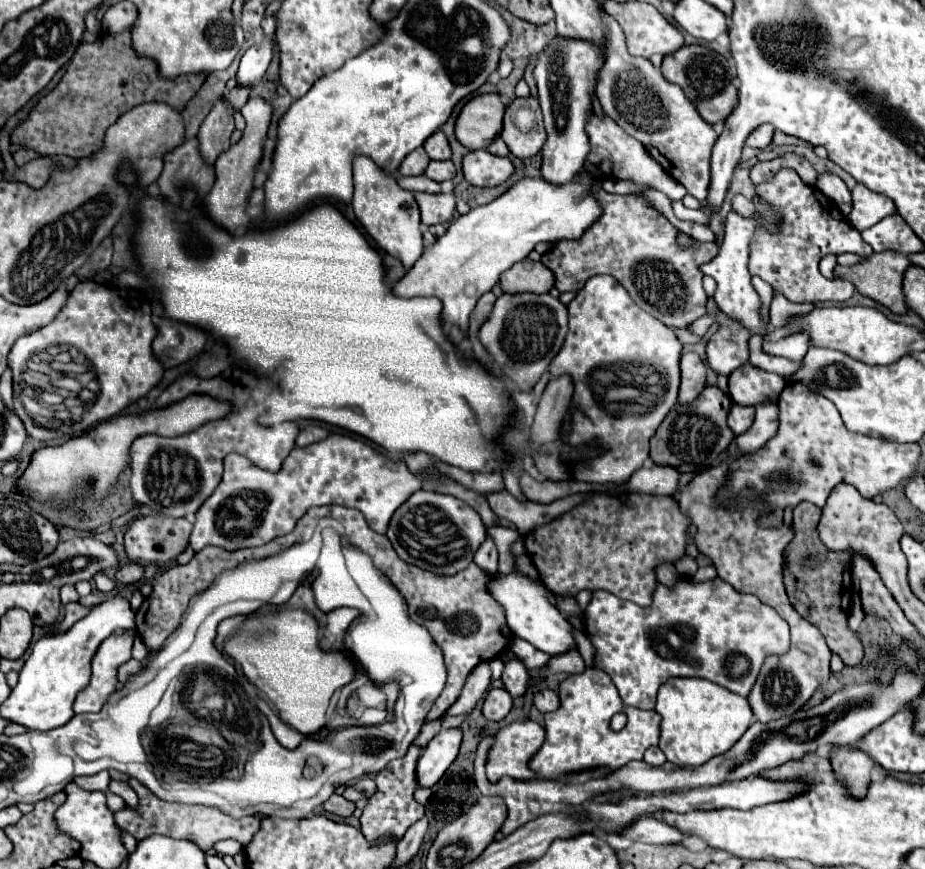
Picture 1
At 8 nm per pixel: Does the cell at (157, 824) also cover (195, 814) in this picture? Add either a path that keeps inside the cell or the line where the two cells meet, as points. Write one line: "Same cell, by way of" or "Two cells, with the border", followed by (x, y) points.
Same cell, by way of (176, 828)

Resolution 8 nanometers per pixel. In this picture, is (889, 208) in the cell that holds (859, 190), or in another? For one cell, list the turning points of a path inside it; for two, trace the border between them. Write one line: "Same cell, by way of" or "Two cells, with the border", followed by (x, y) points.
Same cell, by way of (885, 210)

